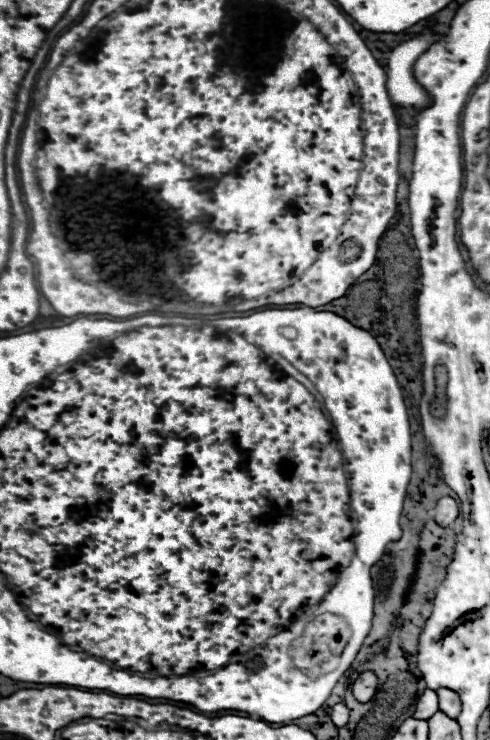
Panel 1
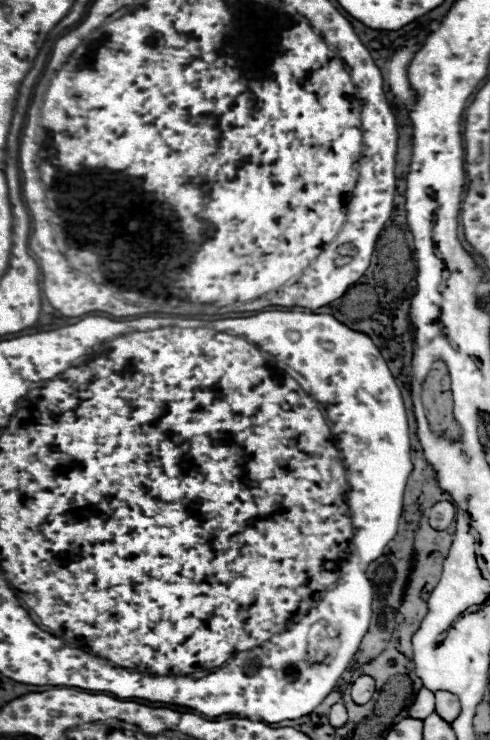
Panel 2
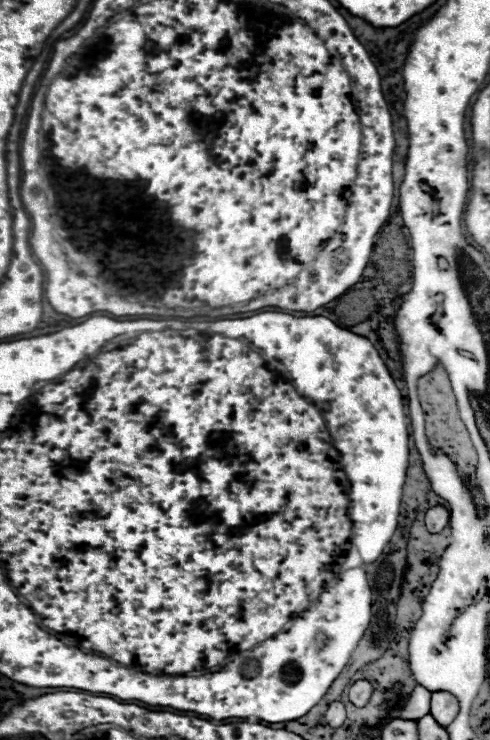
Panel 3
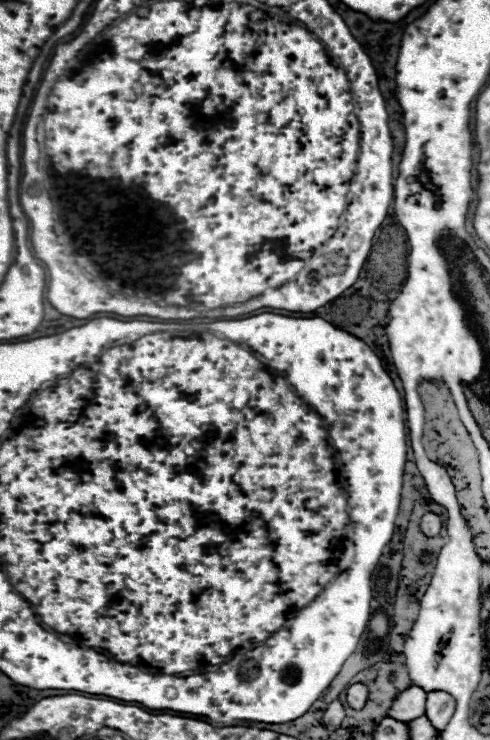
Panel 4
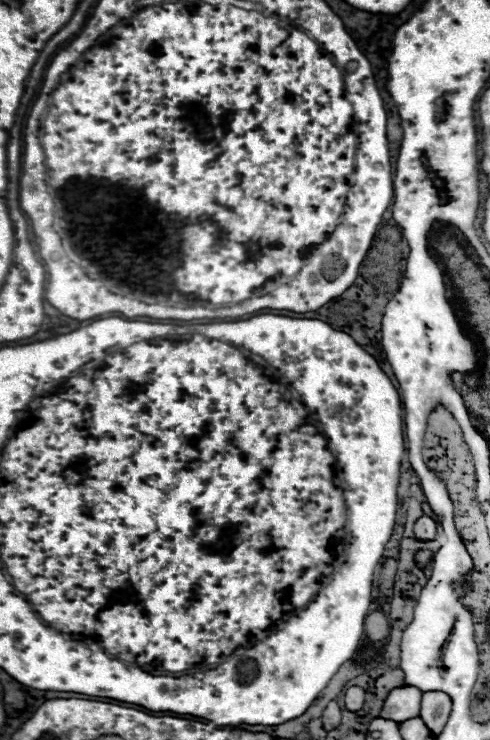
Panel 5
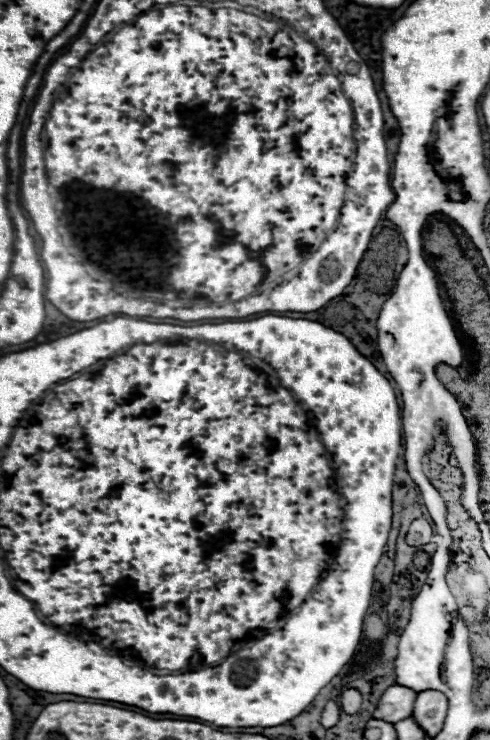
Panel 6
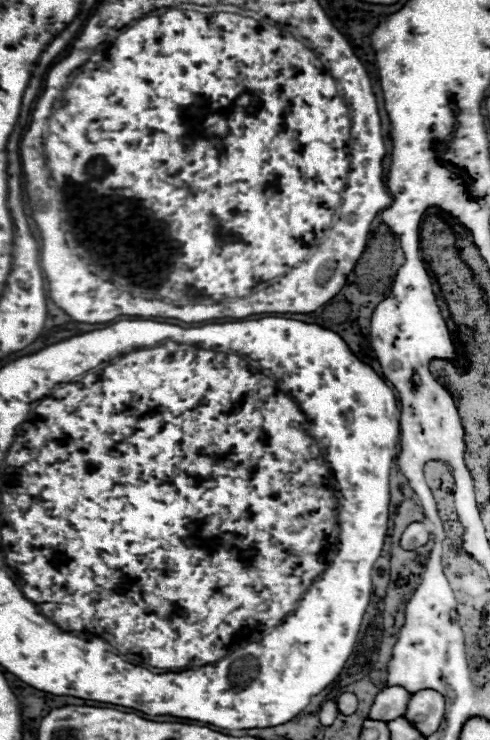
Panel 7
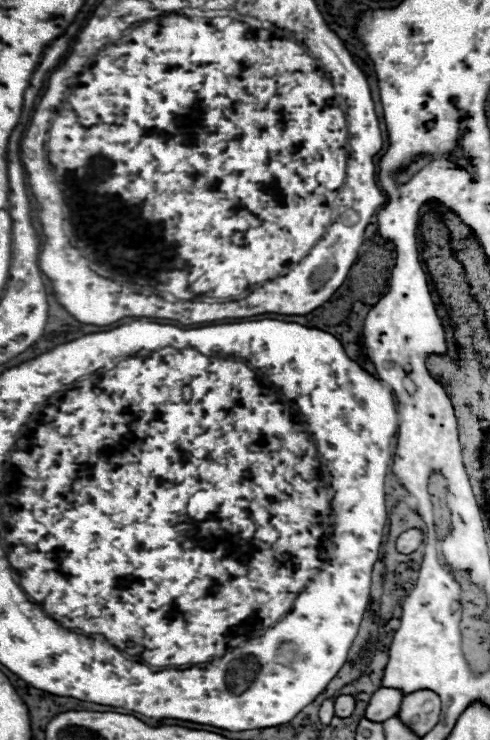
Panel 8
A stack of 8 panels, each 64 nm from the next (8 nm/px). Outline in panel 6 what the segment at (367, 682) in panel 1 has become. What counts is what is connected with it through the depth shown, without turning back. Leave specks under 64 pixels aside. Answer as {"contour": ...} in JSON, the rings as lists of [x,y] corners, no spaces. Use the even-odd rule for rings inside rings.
{"contour":[[[350,688],[350,690],[346,690],[346,692],[342,694],[340,708],[342,708],[346,714],[354,714],[354,712],[358,712],[360,706],[362,706],[362,694],[360,694],[358,690]]]}

